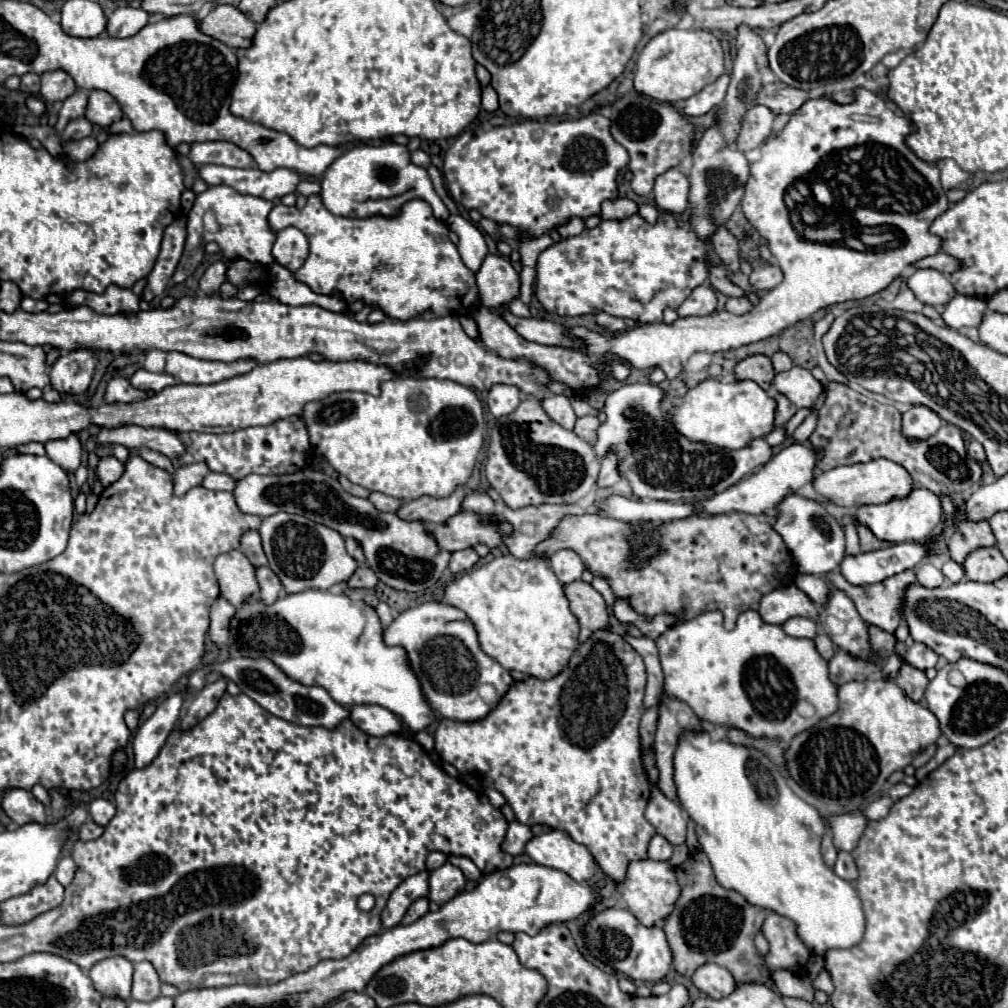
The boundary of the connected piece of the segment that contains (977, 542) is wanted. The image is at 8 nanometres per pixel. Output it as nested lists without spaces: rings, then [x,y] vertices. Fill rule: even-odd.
[[[956,519],[954,531],[948,537],[948,549],[950,557],[956,563],[962,563],[964,557],[978,549],[978,547],[992,547],[996,543],[992,529],[986,519],[982,521],[970,521],[970,519]]]

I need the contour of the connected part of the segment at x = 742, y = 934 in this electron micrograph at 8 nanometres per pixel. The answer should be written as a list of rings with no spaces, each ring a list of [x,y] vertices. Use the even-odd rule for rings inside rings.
[[[702,851],[690,855],[674,871],[680,883],[680,899],[676,901],[672,915],[668,915],[668,919],[662,923],[672,951],[672,967],[680,975],[692,977],[700,965],[716,963],[726,967],[738,985],[768,983],[770,971],[754,947],[754,937],[762,927],[766,911],[750,905],[740,893],[724,889],[712,875],[710,861]]]

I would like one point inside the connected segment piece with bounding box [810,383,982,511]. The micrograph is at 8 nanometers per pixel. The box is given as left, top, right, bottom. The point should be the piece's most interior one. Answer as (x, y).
(852, 428)

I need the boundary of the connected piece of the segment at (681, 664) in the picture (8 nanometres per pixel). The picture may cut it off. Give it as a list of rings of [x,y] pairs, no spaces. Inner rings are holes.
[[[720,611],[702,613],[664,631],[664,635],[656,639],[656,645],[664,671],[664,693],[672,699],[684,701],[700,719],[720,727],[738,727],[752,737],[776,737],[788,745],[798,733],[838,709],[836,685],[830,681],[828,663],[816,651],[814,641],[786,635],[780,625],[764,623],[756,611],[740,613],[736,627],[730,631],[724,629]],[[800,701],[814,707],[812,717],[802,717],[798,713],[796,707]]]

